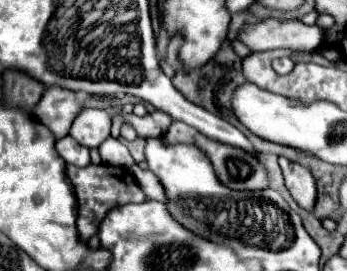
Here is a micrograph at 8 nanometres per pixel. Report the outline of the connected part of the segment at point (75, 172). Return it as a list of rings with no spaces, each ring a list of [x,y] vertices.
[[[67,165],[67,177],[77,195],[77,203],[79,203],[77,229],[81,233],[81,239],[85,239],[85,241],[89,241],[89,237],[93,237],[97,233],[101,221],[105,219],[105,215],[111,209],[127,205],[127,203],[143,203],[145,201],[145,195],[143,195],[143,191],[139,191],[133,175],[131,175],[131,183],[125,183],[123,179],[113,175],[113,169],[107,165],[87,165],[87,167]]]

